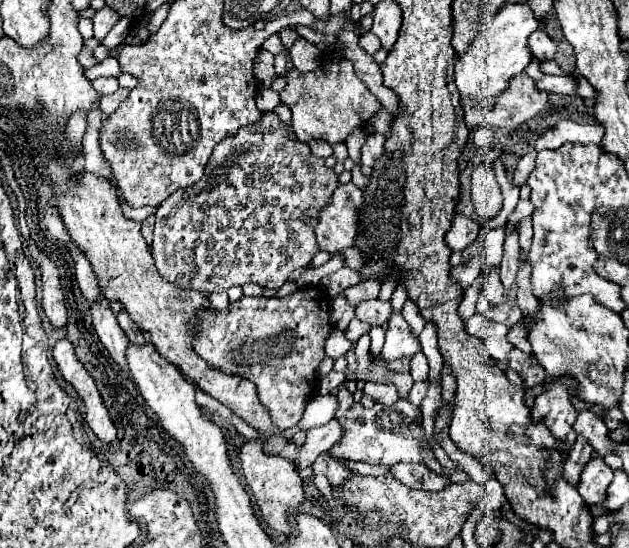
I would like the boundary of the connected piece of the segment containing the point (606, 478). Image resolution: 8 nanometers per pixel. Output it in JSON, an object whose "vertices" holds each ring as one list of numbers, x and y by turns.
{"vertices":[[590,459,580,477,580,495,588,505,602,503,606,499,606,489,612,481,612,469,606,467,604,459]]}

